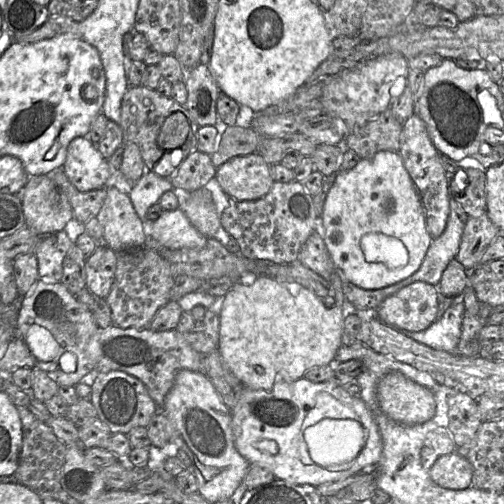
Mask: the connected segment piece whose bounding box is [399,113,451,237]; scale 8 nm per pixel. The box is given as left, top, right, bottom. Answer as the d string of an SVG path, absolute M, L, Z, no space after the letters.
M414 113L403 124L399 152L419 192L427 212L430 230L434 237L444 234L451 220L448 175L441 161L440 152L435 148L424 121Z

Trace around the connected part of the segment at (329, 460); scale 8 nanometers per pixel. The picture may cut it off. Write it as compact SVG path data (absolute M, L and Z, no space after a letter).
M324 419L304 431L312 460L321 467L353 461L365 445L363 427L352 420Z

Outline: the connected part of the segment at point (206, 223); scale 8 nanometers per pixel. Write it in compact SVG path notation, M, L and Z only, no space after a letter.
M204 186L185 194L179 194L179 209L191 224L207 238L214 238L221 225L221 213L213 203L211 192Z

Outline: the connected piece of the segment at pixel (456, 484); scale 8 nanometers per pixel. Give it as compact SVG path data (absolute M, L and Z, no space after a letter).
M456 450L439 456L428 472L433 482L443 488L464 489L471 486L472 466Z

